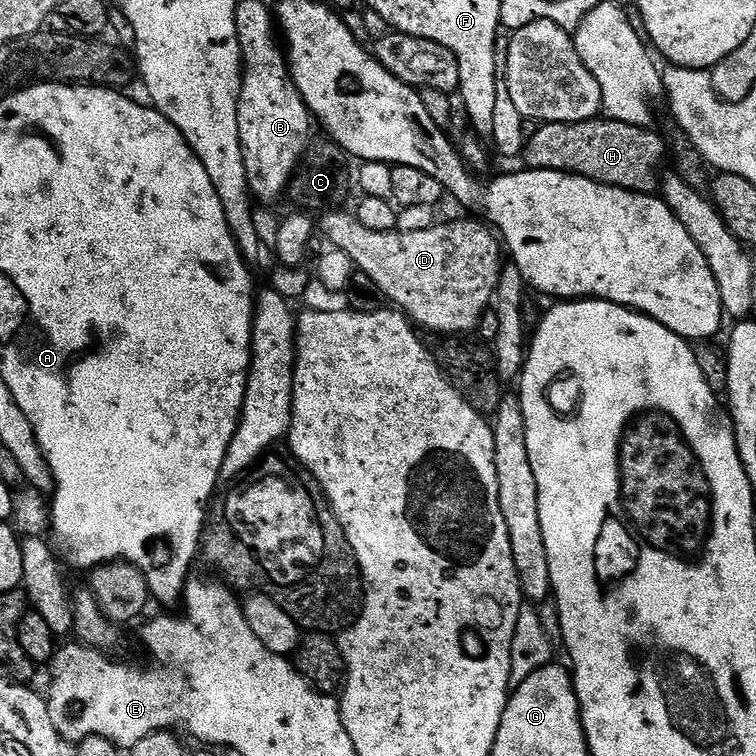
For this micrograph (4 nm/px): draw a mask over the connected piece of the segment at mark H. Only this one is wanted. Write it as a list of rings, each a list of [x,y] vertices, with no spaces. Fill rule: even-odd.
[[[607,118],[583,120],[573,124],[540,124],[537,132],[527,137],[522,160],[529,169],[549,168],[555,172],[571,172],[573,176],[585,176],[597,180],[600,184],[625,188],[631,192],[652,194],[661,187],[662,173],[666,168],[666,140],[651,127],[639,128],[626,122],[618,122]]]

